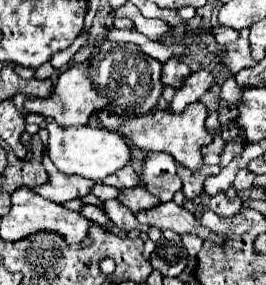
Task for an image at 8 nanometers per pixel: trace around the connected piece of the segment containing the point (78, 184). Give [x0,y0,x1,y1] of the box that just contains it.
[33,151,95,203]

